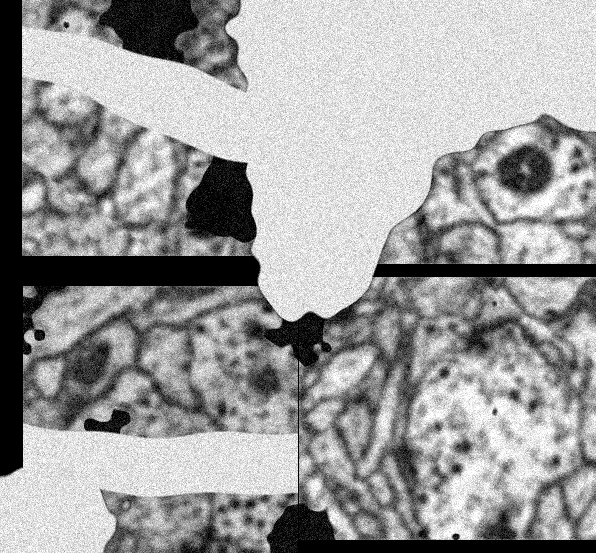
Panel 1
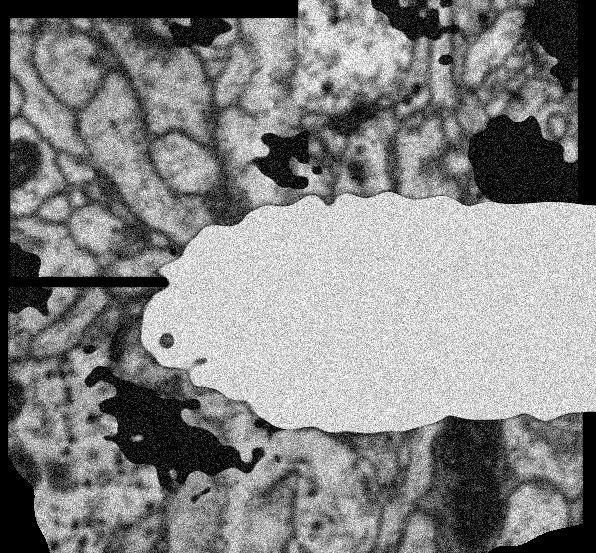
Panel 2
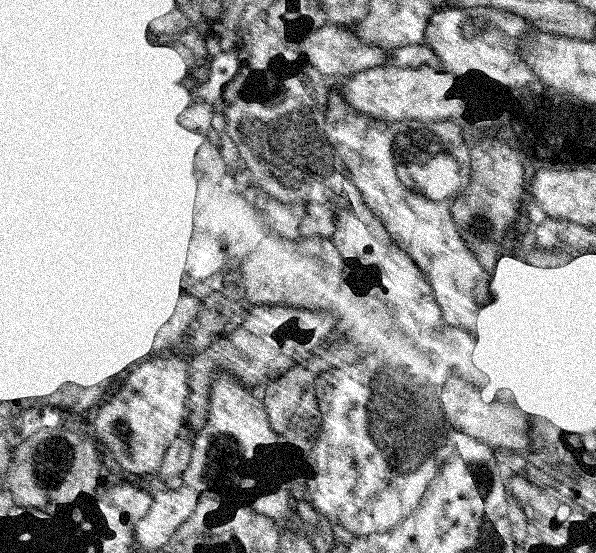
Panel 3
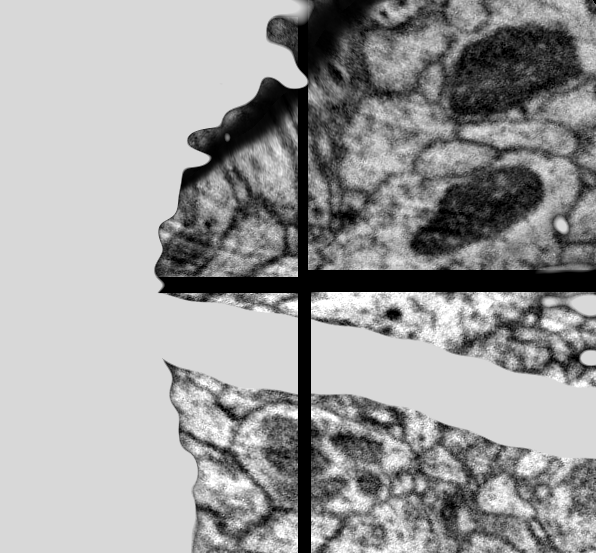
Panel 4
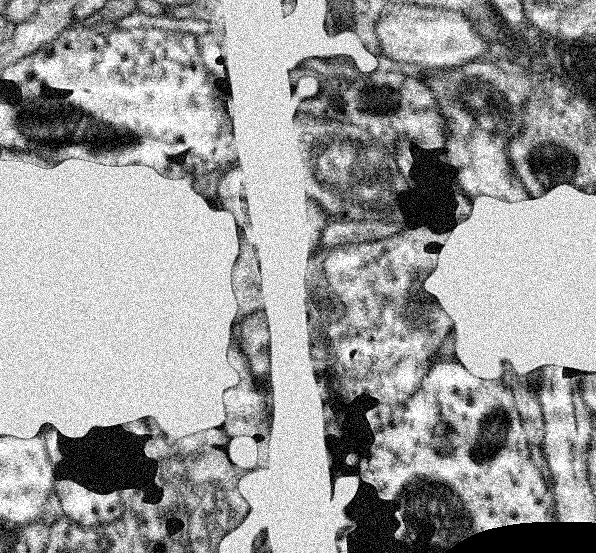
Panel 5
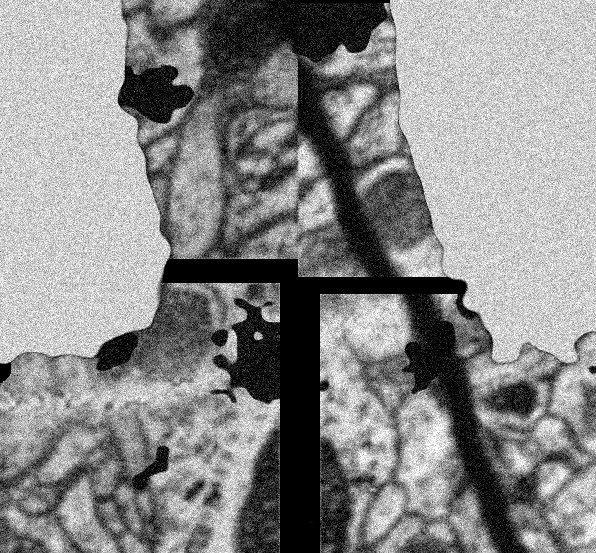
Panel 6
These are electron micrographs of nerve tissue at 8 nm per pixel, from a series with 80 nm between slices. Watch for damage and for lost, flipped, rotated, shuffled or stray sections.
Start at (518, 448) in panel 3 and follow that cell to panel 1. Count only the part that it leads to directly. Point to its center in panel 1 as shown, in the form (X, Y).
(165, 352)

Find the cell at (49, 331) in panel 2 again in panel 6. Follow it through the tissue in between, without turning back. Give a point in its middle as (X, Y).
(505, 384)

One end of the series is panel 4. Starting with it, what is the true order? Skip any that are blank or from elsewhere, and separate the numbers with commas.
4, 3, 6, 5, 1, 2

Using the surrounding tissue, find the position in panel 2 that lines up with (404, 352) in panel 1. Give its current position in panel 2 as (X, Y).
(438, 74)

